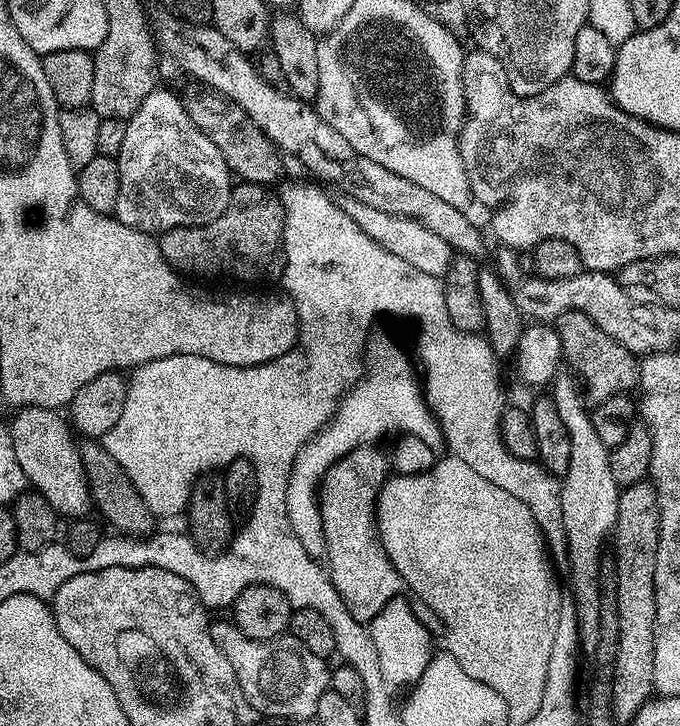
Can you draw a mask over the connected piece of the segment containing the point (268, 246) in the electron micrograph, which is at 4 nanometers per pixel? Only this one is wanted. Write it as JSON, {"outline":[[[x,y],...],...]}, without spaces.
{"outline":[[[240,182],[232,189],[232,200],[228,203],[228,208],[218,218],[214,218],[205,224],[187,224],[186,226],[178,226],[171,228],[165,232],[159,233],[158,243],[162,250],[162,258],[185,278],[193,278],[192,276],[229,276],[232,280],[241,280],[241,285],[244,286],[260,286],[263,280],[276,280],[279,281],[284,275],[284,214],[285,207],[282,203],[281,197],[276,196],[265,185],[262,184],[249,184],[247,182]]]}

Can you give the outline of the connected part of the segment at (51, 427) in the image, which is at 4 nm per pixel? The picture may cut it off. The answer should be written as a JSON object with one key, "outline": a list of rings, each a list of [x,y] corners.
{"outline":[[[21,408],[15,413],[17,416],[13,418],[12,424],[10,423],[10,435],[12,437],[12,449],[14,450],[14,458],[18,458],[18,466],[22,466],[24,471],[25,481],[35,491],[42,494],[42,498],[46,498],[46,502],[50,502],[50,506],[54,506],[54,510],[61,517],[68,516],[67,518],[80,518],[85,515],[84,512],[87,508],[93,507],[92,491],[88,485],[88,479],[86,478],[86,470],[82,466],[82,458],[80,457],[80,444],[78,443],[77,437],[74,435],[74,429],[67,419],[64,420],[60,417],[61,413],[54,408]]]}

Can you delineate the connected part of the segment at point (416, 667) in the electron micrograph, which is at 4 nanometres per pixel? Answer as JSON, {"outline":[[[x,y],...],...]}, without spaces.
{"outline":[[[402,594],[391,599],[373,620],[369,621],[368,629],[378,653],[379,670],[385,689],[398,692],[400,688],[407,689],[417,683],[433,658],[434,638],[418,621],[411,601]]]}

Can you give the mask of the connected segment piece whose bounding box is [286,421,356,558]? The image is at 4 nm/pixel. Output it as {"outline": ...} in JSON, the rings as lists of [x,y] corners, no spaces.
{"outline":[[[334,421],[325,424],[314,439],[307,440],[302,446],[300,453],[296,455],[296,461],[290,474],[290,482],[286,486],[286,514],[290,518],[290,528],[294,530],[294,538],[302,542],[302,550],[306,554],[317,558],[324,556],[324,531],[322,530],[322,514],[320,513],[320,498],[318,489],[320,480],[330,470],[338,458],[350,454],[354,450],[353,444],[346,444],[334,438]]]}

